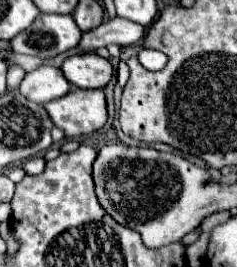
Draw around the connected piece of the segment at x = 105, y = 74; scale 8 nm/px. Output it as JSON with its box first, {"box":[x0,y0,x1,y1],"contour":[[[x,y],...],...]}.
{"box":[62,53,112,89],"contour":[[[82,53],[68,57],[62,63],[62,73],[78,89],[102,89],[112,77],[112,65],[96,53]]]}

